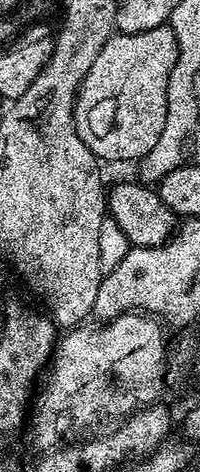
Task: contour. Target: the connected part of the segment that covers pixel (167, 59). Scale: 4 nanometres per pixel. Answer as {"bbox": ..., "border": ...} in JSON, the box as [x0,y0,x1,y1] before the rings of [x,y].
{"bbox":[74,25,178,162],"border":[[[169,25],[160,26],[158,28],[148,28],[146,32],[136,32],[135,34],[115,33],[104,44],[104,48],[100,48],[100,56],[96,56],[92,68],[88,68],[88,74],[84,76],[84,80],[78,89],[78,95],[74,101],[74,123],[76,124],[76,132],[80,136],[80,140],[84,140],[84,144],[88,144],[88,148],[93,152],[94,157],[106,162],[134,162],[145,158],[148,152],[152,152],[152,148],[156,148],[156,140],[160,140],[160,132],[164,132],[164,120],[168,116],[168,80],[172,76],[172,68],[178,59],[178,45],[176,44],[176,36]]]}

